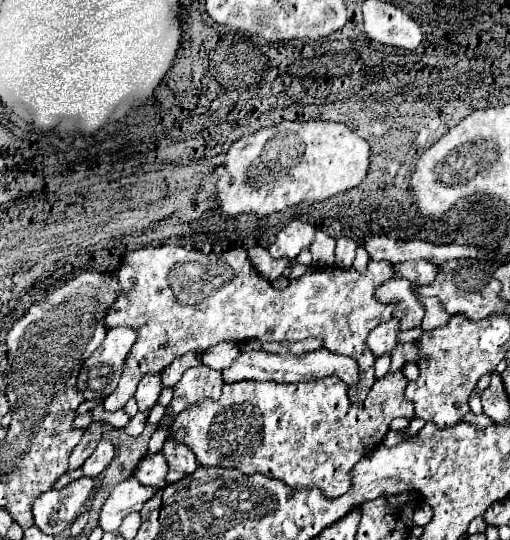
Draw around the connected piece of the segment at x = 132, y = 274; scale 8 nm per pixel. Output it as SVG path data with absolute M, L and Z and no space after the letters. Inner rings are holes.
M158 246L130 252L128 256L124 256L122 264L114 274L118 278L120 292L114 304L106 310L104 324L106 328L130 326L138 332L138 340L134 342L134 348L130 348L130 356L126 356L118 388L104 400L104 410L108 412L124 408L124 404L136 394L138 382L146 374L160 374L174 358L184 356L186 352L206 352L208 348L226 340L244 342L252 338L260 342L300 342L306 338L320 338L328 350L356 358L360 366L360 384L350 388L348 394L354 404L364 402L370 386L376 380L376 356L370 352L366 336L372 328L394 316L394 304L382 304L374 296L376 288L394 276L394 264L386 260L370 260L362 274L354 268L344 270L334 266L326 270L316 270L310 266L300 278L290 280L286 290L276 290L266 278L262 278L252 268L244 248L234 248L222 254L202 254L200 250L186 250L182 246Z

